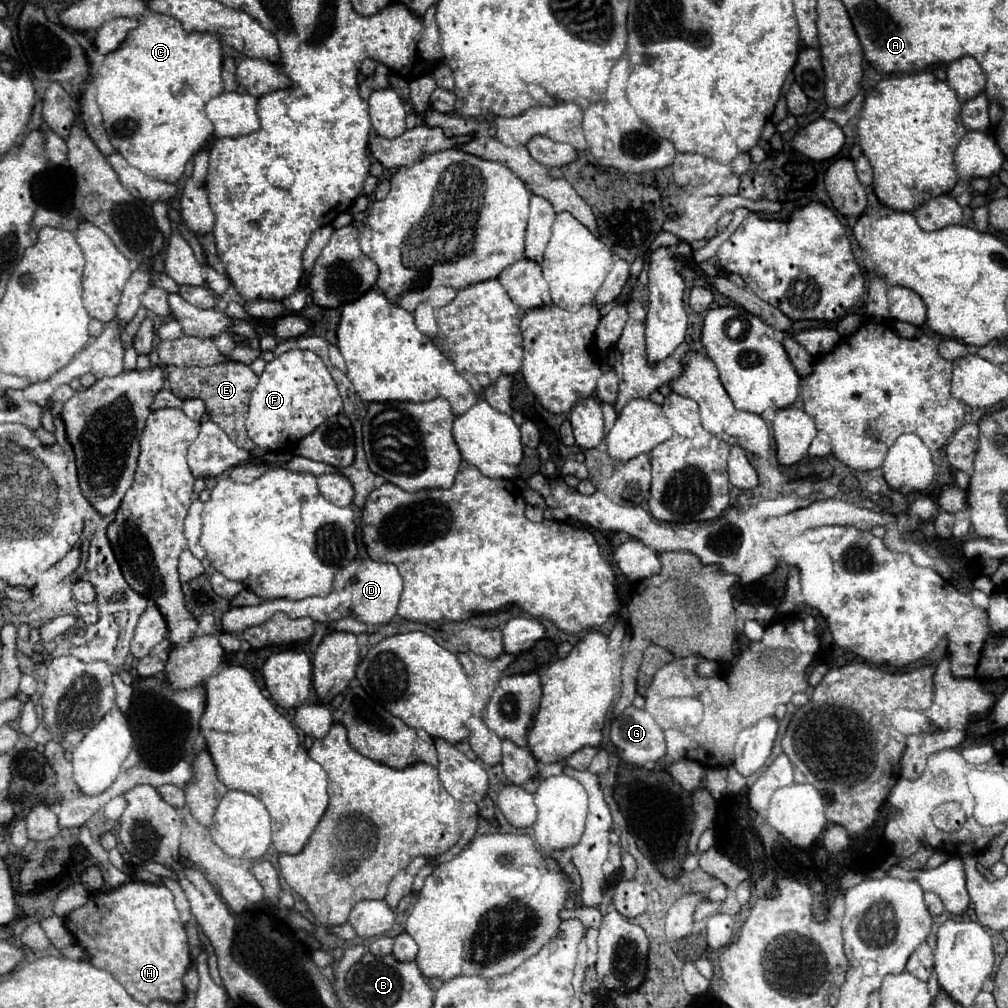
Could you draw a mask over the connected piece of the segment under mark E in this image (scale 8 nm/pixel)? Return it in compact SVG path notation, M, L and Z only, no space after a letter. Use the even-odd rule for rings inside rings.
M220 363L212 367L174 367L168 373L170 389L180 395L182 399L204 399L206 401L206 411L210 413L212 421L218 423L228 437L236 445L244 445L244 449L252 451L256 445L246 437L244 421L248 415L248 401L250 393L258 383L258 375L244 363Z

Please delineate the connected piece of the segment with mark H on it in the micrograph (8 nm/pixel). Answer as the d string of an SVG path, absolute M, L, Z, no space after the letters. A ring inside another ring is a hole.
M132 879L114 891L94 893L84 907L66 917L66 925L92 955L92 965L108 971L136 1001L148 1005L154 999L168 1003L184 999L182 975L192 957L168 887Z

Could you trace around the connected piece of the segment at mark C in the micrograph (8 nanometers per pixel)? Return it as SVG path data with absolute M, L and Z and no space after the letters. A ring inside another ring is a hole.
M146 13L144 21L130 31L120 49L104 57L102 67L94 77L98 107L104 117L104 129L116 151L146 177L176 183L184 175L186 163L200 151L208 135L212 135L212 121L204 115L204 103L220 95L222 89L222 49L220 39L212 33L184 33L178 19L160 13Z

